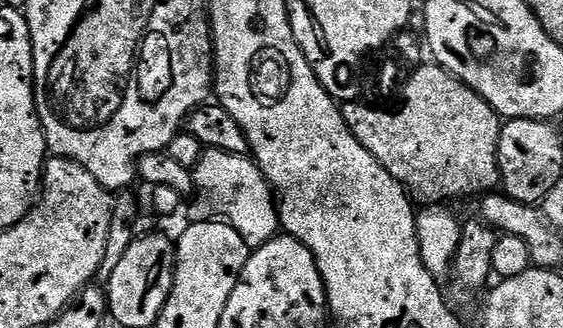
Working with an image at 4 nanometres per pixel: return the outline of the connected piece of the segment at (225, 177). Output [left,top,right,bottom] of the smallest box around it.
[191,149,281,248]

